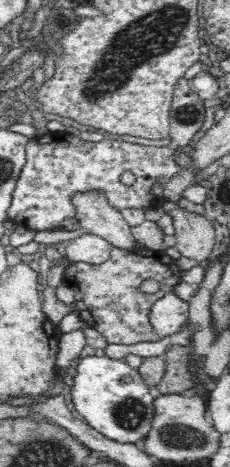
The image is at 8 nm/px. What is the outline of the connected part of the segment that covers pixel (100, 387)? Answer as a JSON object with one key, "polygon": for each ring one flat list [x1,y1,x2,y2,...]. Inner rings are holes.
{"polygon":[[106,355,79,358,76,376,72,378,71,394,76,412,79,412,94,430,112,440,134,443,148,432,154,414,149,386,138,370,122,359]]}

